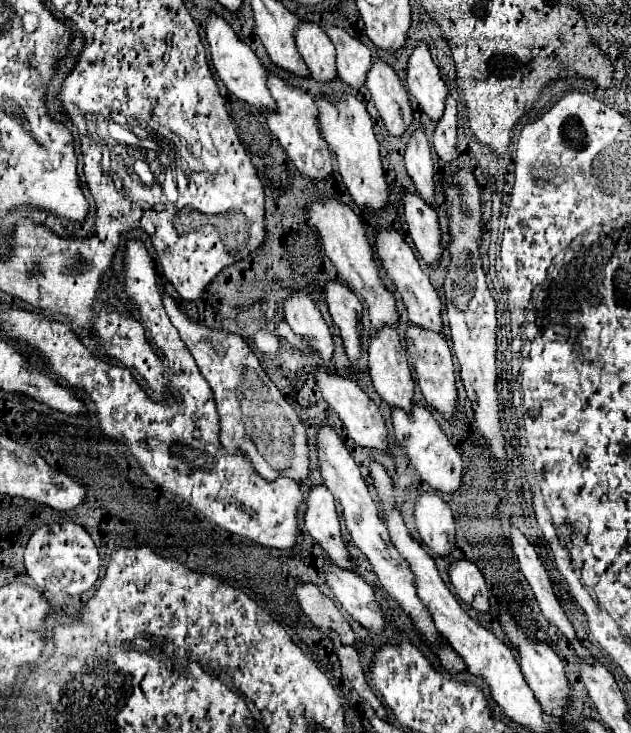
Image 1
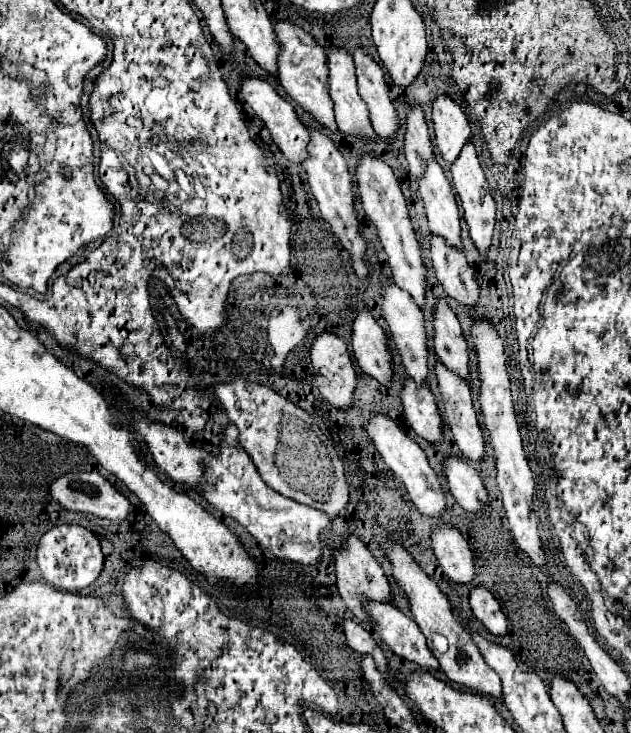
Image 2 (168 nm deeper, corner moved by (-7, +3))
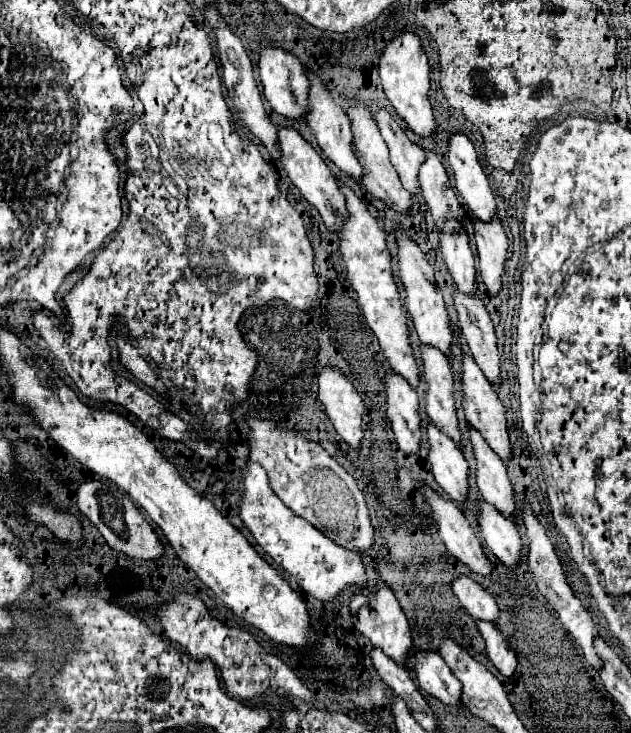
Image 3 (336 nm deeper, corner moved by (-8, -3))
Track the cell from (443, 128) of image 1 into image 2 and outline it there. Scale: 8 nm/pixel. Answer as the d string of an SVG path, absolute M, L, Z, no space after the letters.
M467 142L463 146L463 150L459 152L459 156L449 164L451 168L451 174L453 174L453 184L455 184L455 190L461 198L461 204L463 204L463 218L467 220L469 224L469 232L471 232L471 240L475 242L475 246L479 248L479 252L485 252L489 246L491 246L491 236L493 236L493 226L495 226L495 200L491 198L489 194L489 186L487 186L487 180L483 176L483 170L479 166L479 160L477 160L477 152L475 152L475 146L473 142Z

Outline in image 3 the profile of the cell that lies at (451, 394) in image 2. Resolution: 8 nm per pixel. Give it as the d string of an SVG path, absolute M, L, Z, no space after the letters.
M472 426L468 428L468 436L476 454L476 476L482 498L504 518L514 520L514 486L506 474L504 462L488 448L488 444L484 444L484 438Z

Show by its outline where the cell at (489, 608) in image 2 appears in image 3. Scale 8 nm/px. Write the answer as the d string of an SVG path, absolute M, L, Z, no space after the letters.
M478 622L478 630L482 632L484 640L486 640L486 654L490 658L490 662L496 666L496 670L506 676L512 678L516 672L516 654L508 644L508 638L504 634L498 632L496 624L484 624Z

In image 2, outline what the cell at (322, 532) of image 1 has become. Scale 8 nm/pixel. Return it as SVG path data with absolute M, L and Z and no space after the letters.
M345 534L343 536L343 546L333 550L333 560L335 560L335 576L337 576L337 590L345 602L345 606L363 622L369 622L367 616L361 610L361 600L371 598L371 600L391 600L391 588L387 582L387 576L379 562L373 558L373 554L367 550L367 546L355 536L355 534Z

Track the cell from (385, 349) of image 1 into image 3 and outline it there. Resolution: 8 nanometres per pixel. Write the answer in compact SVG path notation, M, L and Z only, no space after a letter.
M434 424L428 426L426 436L430 444L428 462L432 466L434 480L454 502L466 502L470 468L462 452L448 436L442 436L442 432L434 428Z

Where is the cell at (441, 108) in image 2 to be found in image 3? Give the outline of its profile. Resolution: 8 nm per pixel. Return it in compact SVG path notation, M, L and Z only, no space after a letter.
M464 134L452 136L448 148L448 162L454 170L456 190L468 204L472 216L482 222L492 220L496 216L492 188L482 166L476 160L476 150L472 142Z

